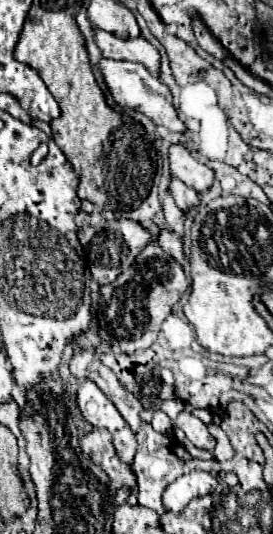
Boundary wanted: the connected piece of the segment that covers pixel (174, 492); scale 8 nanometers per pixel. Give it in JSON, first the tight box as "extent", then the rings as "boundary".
{"extent":[162,471,218,515],"boundary":[[[190,471],[182,477],[178,477],[174,483],[170,483],[164,489],[162,495],[162,503],[164,509],[180,515],[184,511],[184,507],[194,499],[194,497],[206,497],[212,495],[218,487],[218,481],[206,473],[206,471]]]}

